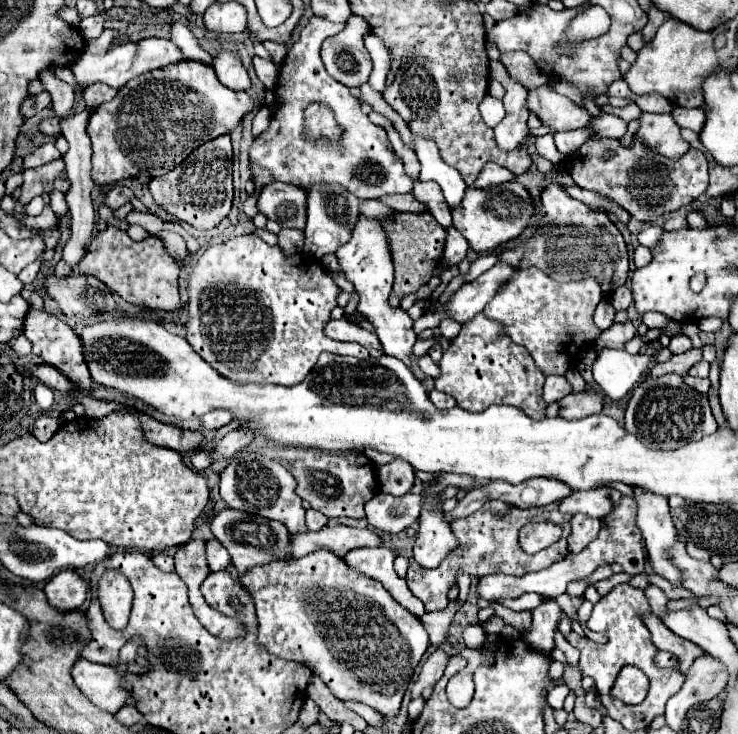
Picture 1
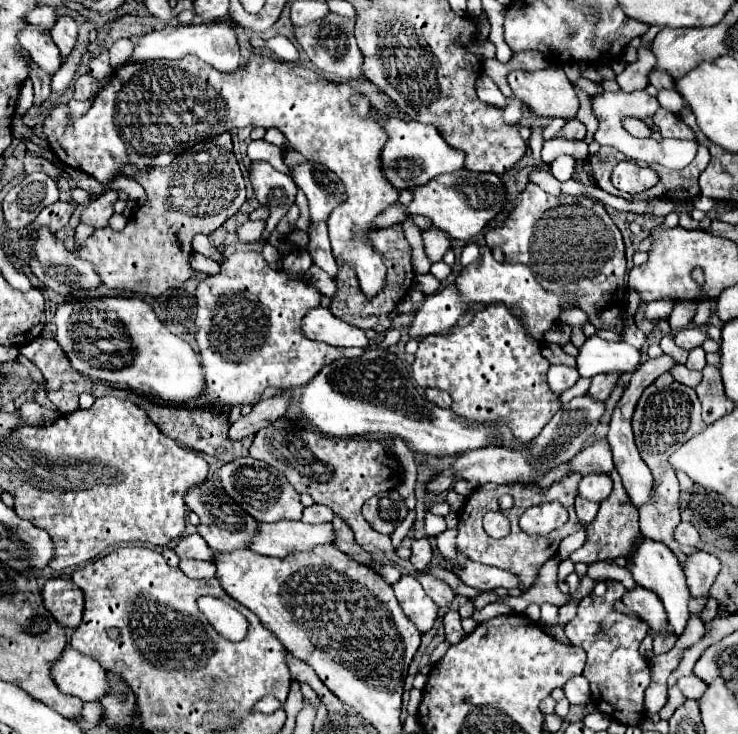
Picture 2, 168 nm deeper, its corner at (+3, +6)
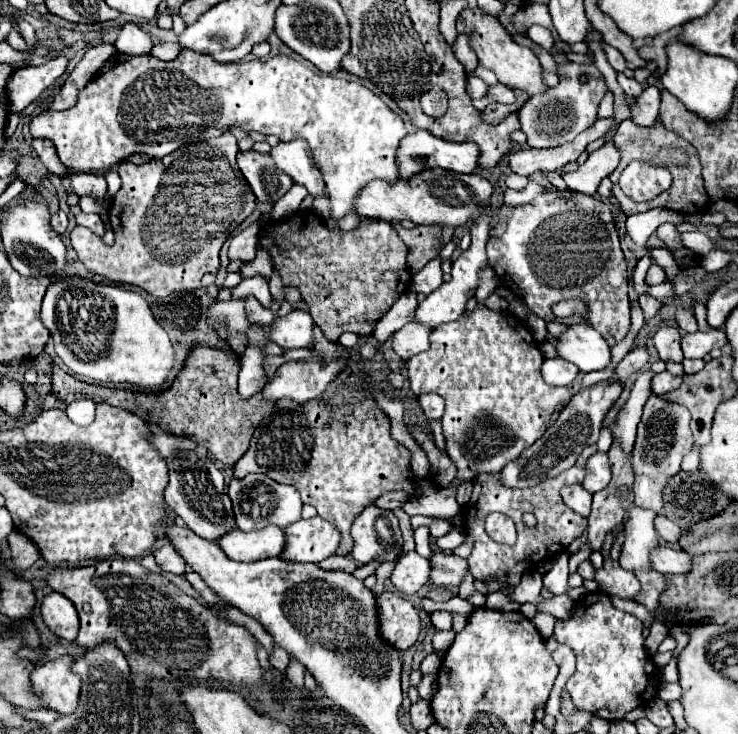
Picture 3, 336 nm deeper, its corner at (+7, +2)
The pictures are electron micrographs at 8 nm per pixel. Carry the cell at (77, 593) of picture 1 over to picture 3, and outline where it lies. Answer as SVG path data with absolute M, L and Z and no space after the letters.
M51 592L41 602L41 614L43 614L43 622L59 638L65 638L65 640L77 638L79 616L71 600L67 600L65 596L57 592Z

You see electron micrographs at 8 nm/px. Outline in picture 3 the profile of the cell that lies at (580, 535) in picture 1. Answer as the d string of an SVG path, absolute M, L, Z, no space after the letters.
M571 484L567 488L561 488L561 498L563 502L575 510L581 516L589 516L591 512L591 492L585 492L585 488L581 484Z

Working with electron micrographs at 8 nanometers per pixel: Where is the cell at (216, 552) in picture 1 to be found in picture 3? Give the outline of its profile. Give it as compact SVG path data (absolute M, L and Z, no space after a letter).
M171 544L161 546L159 550L153 552L155 562L159 564L159 568L163 572L171 572L171 574L185 574L189 570L189 566L185 564L185 560L175 552L175 548Z

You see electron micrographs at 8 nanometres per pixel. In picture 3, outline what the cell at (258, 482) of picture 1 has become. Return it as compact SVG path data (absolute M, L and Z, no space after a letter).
M249 474L243 480L233 478L229 484L229 498L233 502L233 514L237 520L237 528L245 532L261 530L269 524L287 528L291 522L301 518L301 498L299 498L297 488L279 484L265 474Z

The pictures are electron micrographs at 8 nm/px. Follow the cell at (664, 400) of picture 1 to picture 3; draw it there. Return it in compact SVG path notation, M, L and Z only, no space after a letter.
M651 394L651 398L647 400L641 422L637 426L637 440L633 446L633 466L635 466L633 492L635 492L635 504L639 508L649 508L657 514L665 514L661 490L667 484L667 480L679 472L683 456L691 448L695 448L693 438L691 438L689 420L691 420L691 414L681 404L667 402L655 394Z

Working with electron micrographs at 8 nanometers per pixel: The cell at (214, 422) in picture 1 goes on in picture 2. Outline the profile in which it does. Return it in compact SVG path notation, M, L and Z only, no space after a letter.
M233 244L233 252L227 254L221 262L221 272L203 278L197 286L195 298L195 338L207 380L205 404L219 412L229 412L231 408L249 408L269 388L275 388L277 392L293 392L301 384L309 382L327 362L339 356L359 358L365 352L359 347L334 347L305 338L305 334L301 332L301 320L309 310L321 304L321 292L315 286L309 286L309 282L305 282L303 278L293 278L285 270L271 268L265 262L263 254L249 248L249 244Z

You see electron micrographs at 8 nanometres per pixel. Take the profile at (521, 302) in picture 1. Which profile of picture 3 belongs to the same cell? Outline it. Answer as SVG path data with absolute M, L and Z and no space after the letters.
M493 210L483 212L481 216L477 216L477 220L471 224L471 248L461 252L461 256L453 262L453 270L451 270L451 282L443 282L441 288L437 288L433 294L429 294L423 302L419 302L415 314L413 314L413 322L425 324L425 328L437 328L439 324L457 320L463 312L465 312L465 304L467 300L473 296L477 284L479 284L479 274L481 270L487 266L487 254L485 254L485 244L489 238L489 230L491 230L491 222L493 222Z

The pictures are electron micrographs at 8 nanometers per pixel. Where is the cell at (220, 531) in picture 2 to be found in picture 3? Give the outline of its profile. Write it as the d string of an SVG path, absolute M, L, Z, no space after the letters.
M151 430L147 438L153 446L157 446L161 458L169 464L169 484L165 488L165 502L167 506L185 520L185 524L201 538L205 540L217 540L225 532L237 528L233 510L231 510L231 500L225 494L225 482L221 470L215 466L215 460L209 456L207 448L197 444L191 438L185 436L175 436L169 432L159 432Z

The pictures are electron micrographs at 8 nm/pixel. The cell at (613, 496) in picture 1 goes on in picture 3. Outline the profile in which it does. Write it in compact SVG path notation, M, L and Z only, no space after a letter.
M595 452L587 460L587 474L583 480L583 488L589 492L599 492L603 490L611 480L611 468L609 468L609 458L607 452Z

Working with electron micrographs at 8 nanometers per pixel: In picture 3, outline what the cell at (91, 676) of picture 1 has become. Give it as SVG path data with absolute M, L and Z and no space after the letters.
M71 656L39 664L31 672L31 690L41 704L59 714L71 714L77 708L81 678L71 672Z

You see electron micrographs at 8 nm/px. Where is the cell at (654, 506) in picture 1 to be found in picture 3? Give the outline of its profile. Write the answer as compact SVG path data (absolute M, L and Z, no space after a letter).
M649 370L641 372L633 384L633 390L631 390L631 396L629 400L625 402L625 406L619 410L617 414L617 420L613 424L613 436L621 442L623 450L625 452L631 452L633 448L633 442L635 442L635 428L641 420L641 412L643 412L643 406L647 402L647 398L651 396L651 390L649 390L649 382L651 382L653 374Z

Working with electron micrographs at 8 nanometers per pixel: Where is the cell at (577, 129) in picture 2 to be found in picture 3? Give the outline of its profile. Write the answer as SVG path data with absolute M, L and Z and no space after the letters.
M597 120L589 130L581 132L571 144L563 144L553 150L529 148L529 150L511 152L507 164L509 164L511 172L515 172L519 176L531 176L537 170L559 170L561 166L575 162L585 152L587 144L603 138L605 132L609 130L609 124L611 124L611 120Z

